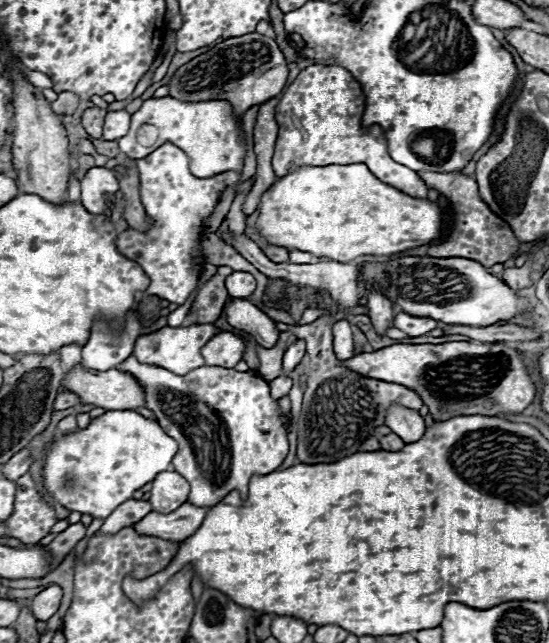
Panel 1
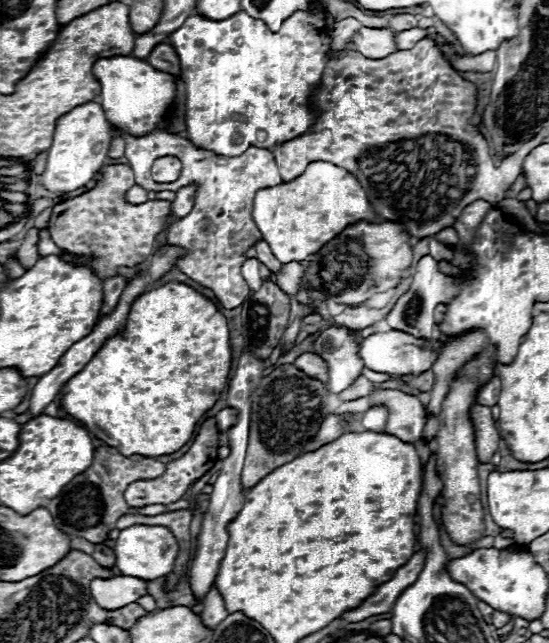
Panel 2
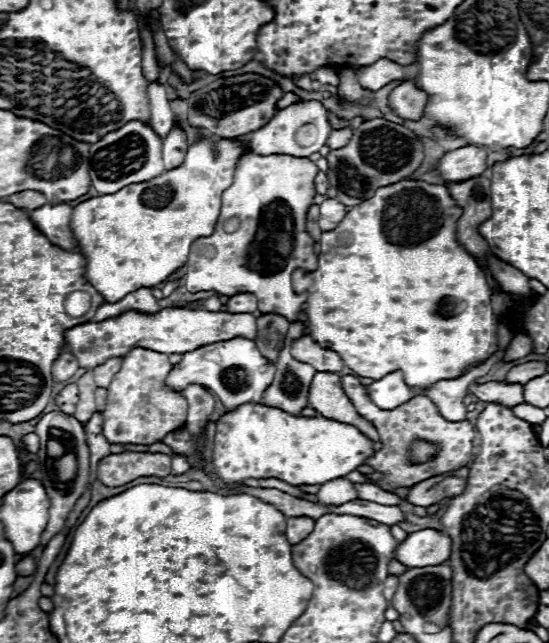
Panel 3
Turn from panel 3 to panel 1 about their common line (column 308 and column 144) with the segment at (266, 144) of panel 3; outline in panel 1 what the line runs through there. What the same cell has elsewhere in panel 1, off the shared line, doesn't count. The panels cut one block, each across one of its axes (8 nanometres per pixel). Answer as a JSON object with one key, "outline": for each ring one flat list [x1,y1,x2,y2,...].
{"outline":[[172,96,148,98,140,110,132,114,128,134,118,140,120,150,128,158,144,158,166,142,172,142,186,152,188,168,196,178,210,178,222,172,242,172,244,168,246,142,242,138,242,124,226,100,184,102]]}

